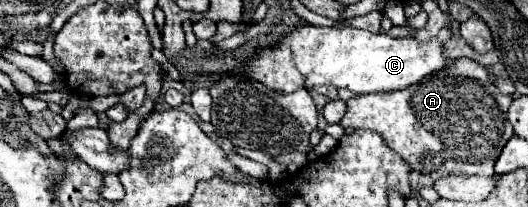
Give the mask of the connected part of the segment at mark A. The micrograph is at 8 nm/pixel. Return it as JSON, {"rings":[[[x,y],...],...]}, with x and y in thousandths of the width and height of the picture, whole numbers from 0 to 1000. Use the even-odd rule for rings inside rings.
{"rings":[[[871,280],[852,338],[807,367],[799,396],[754,435],[746,454],[689,454],[655,493],[655,541],[644,580],[648,618],[697,618],[723,657],[723,676],[750,725],[780,821],[811,841],[818,870],[837,850],[936,850],[936,783],[951,705],[966,676],[970,599],[962,589],[962,512],[970,464],[947,454],[928,396],[928,357],[898,290]]]}

